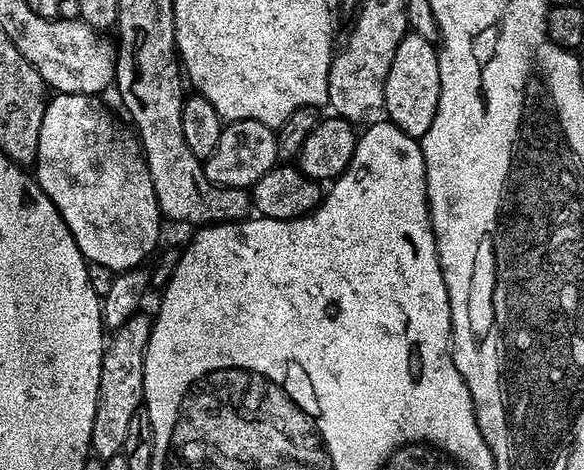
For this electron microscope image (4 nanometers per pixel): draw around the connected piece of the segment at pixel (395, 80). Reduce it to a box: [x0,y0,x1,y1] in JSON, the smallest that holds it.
[384,32,440,139]

